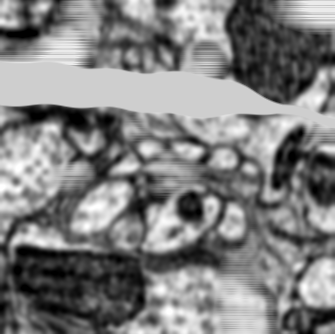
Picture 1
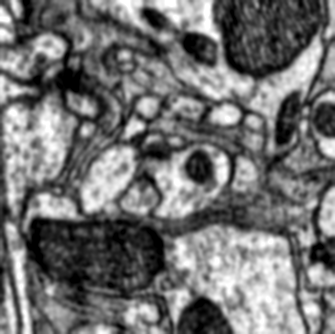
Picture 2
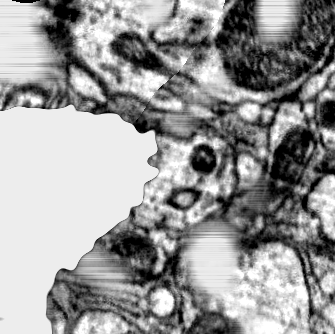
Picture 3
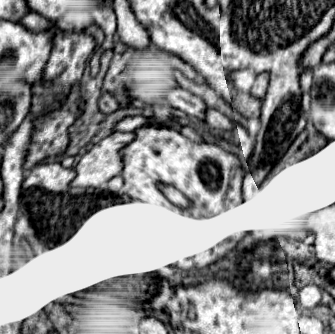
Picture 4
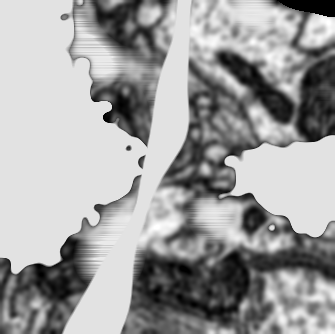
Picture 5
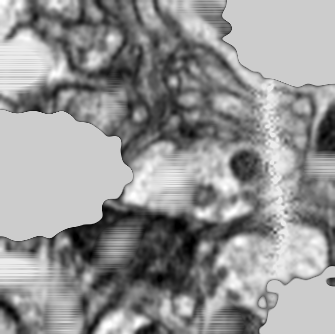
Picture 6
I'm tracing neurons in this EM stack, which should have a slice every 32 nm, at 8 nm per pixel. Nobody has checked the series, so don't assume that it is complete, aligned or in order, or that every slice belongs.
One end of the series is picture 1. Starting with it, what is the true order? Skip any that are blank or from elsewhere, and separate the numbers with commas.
1, 2, 5, 6, 4, 3

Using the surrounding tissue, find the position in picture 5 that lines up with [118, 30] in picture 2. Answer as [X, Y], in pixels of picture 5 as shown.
[199, 73]

